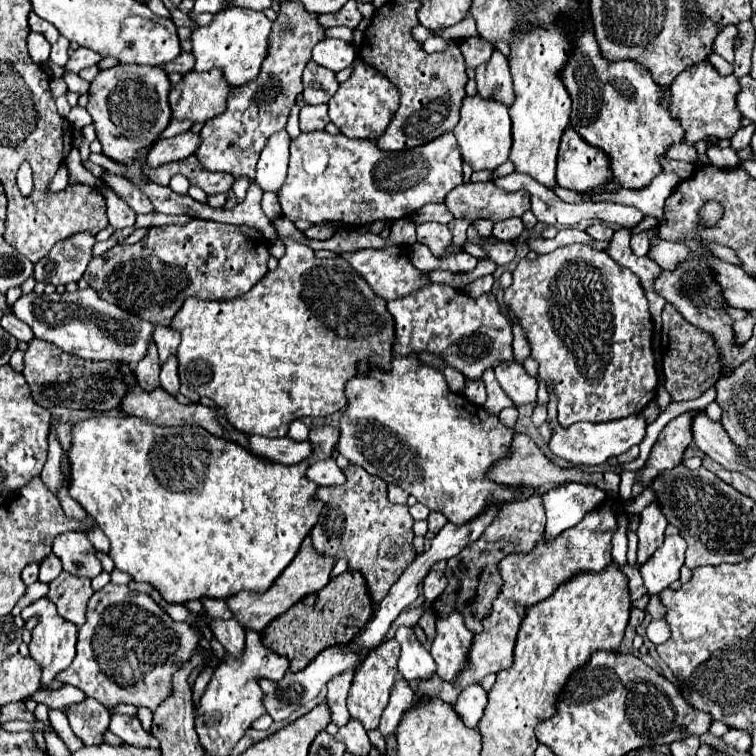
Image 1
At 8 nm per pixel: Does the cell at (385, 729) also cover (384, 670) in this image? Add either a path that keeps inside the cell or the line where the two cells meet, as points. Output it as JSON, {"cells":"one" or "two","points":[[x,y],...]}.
{"cells":"two","points":[[378,728],[381,721],[382,713],[384,712],[384,709],[388,706],[389,703],[390,691],[393,687],[393,682],[397,679],[398,675]]}

